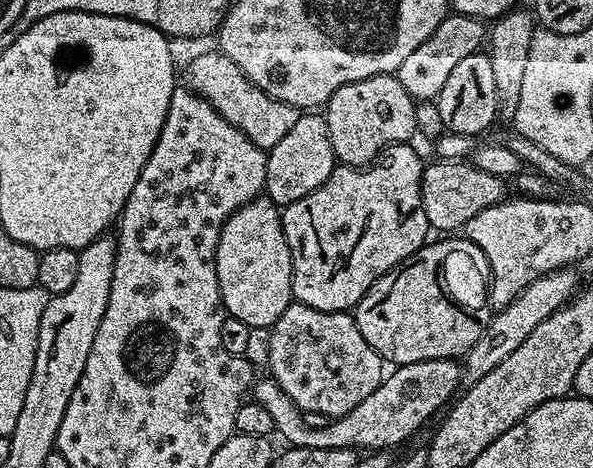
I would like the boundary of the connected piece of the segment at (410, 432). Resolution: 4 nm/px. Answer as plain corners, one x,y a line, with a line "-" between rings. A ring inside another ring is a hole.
423,359
423,363
396,366
392,372
390,377
388,374
382,380
379,387
375,387
375,391
371,391
371,395
367,395
367,399
363,399
363,403
359,403
359,407
355,407
355,411
347,411
347,415
330,419
327,427
307,427
307,419
303,410
293,402
291,395
287,395
287,391
283,391
283,387
279,387
279,383
273,380
272,376
258,376
254,380
251,397
252,400
259,403
259,407
263,407
271,414
274,430
278,434
281,432
294,449
355,449
361,451
365,448
365,451
393,451
396,445
401,445
408,437
415,436
433,416
436,418
458,396
459,390
462,388
463,369
453,359

